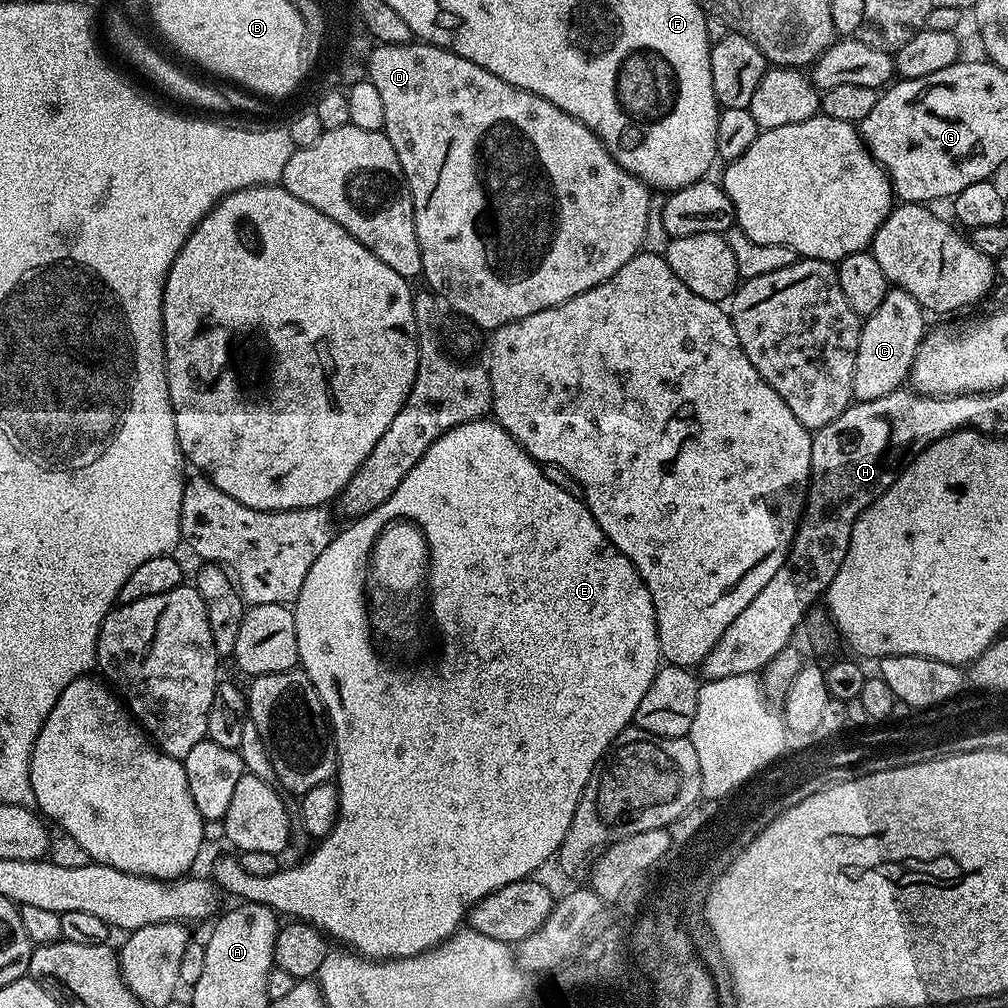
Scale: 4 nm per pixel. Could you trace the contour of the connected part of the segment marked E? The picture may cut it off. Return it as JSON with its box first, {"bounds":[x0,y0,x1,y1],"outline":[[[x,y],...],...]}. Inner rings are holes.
{"bounds":[211,419,662,962],"outline":[[[495,419],[475,420],[450,430],[442,438],[436,440],[430,450],[416,464],[414,470],[410,474],[406,474],[406,478],[402,478],[402,482],[394,490],[394,494],[390,494],[390,498],[386,498],[386,502],[382,502],[382,506],[370,510],[365,516],[353,519],[349,523],[352,524],[349,528],[342,529],[340,533],[337,531],[331,537],[329,546],[332,547],[332,550],[336,554],[342,554],[356,568],[356,600],[306,600],[300,593],[294,603],[294,611],[298,630],[299,667],[308,675],[310,682],[314,682],[314,686],[318,690],[318,698],[322,698],[332,740],[336,744],[334,783],[336,792],[340,796],[340,809],[328,836],[323,837],[317,843],[320,845],[301,864],[296,864],[293,868],[281,867],[266,878],[254,878],[250,874],[246,874],[246,870],[240,868],[239,859],[235,855],[218,857],[212,864],[213,874],[211,873],[211,875],[214,877],[215,883],[225,893],[227,893],[226,891],[234,892],[241,896],[239,899],[244,902],[264,904],[281,917],[288,916],[284,918],[295,918],[297,921],[307,922],[313,928],[319,929],[325,937],[333,936],[334,939],[349,944],[352,947],[349,949],[355,950],[361,957],[369,960],[377,962],[405,960],[411,956],[422,956],[434,948],[439,948],[444,941],[452,939],[461,931],[460,923],[463,920],[465,923],[466,917],[476,905],[483,902],[484,897],[492,892],[502,890],[502,886],[506,886],[510,882],[529,879],[540,867],[549,863],[559,853],[562,842],[566,838],[566,830],[570,830],[570,822],[574,818],[578,802],[586,790],[586,782],[590,782],[592,771],[600,763],[600,759],[604,757],[608,747],[616,741],[618,734],[632,724],[634,714],[638,710],[638,702],[642,702],[646,690],[650,690],[650,682],[654,682],[657,670],[662,667],[662,657],[658,642],[654,602],[650,598],[650,590],[646,590],[638,570],[608,541],[606,534],[602,534],[598,522],[590,514],[583,499],[579,495],[571,496],[562,485],[555,484],[544,472],[547,471],[537,464],[534,457],[525,448],[520,447],[520,443],[502,425],[497,424]],[[372,632],[376,636],[374,640],[380,644],[370,644],[372,638],[366,634],[372,634]],[[386,632],[388,632],[388,642],[384,638]]]}

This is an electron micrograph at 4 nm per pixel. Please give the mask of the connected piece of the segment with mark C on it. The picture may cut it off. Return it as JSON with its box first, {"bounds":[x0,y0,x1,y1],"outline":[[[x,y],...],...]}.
{"bounds":[854,286,925,400],"outline":[[[892,286],[882,298],[878,310],[863,317],[858,338],[858,354],[854,362],[854,390],[856,400],[886,398],[912,375],[912,363],[925,338],[925,309],[906,290]]]}

